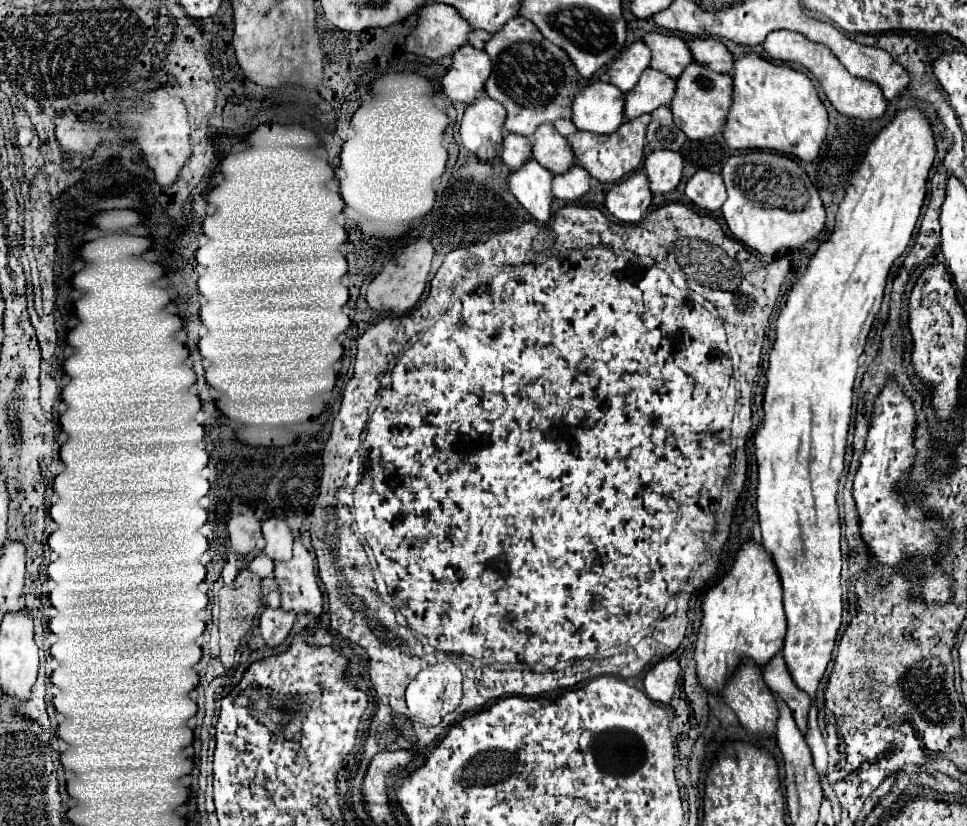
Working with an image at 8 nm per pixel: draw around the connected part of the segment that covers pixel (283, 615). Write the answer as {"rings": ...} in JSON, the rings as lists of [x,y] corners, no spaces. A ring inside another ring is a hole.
{"rings":[[[267,606],[261,612],[261,620],[259,620],[259,632],[263,640],[267,642],[267,646],[281,644],[291,632],[293,620],[295,620],[295,612],[285,612],[283,608]]]}

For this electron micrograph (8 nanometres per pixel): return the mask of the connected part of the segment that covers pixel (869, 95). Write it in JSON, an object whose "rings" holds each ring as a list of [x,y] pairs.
{"rings":[[[779,30],[779,32],[771,32],[765,38],[763,48],[775,62],[783,62],[783,64],[793,62],[793,64],[805,66],[819,80],[823,92],[827,94],[829,102],[835,106],[835,110],[839,114],[849,116],[849,118],[861,118],[861,120],[877,120],[885,114],[887,100],[885,100],[883,92],[879,90],[879,86],[869,80],[861,80],[861,78],[847,74],[847,70],[831,54],[831,50],[827,50],[827,46],[823,46],[819,42],[811,42],[807,36],[799,36],[797,32]]]}

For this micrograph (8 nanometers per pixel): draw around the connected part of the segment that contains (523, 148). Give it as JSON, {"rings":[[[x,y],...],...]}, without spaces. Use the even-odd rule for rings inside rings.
{"rings":[[[519,134],[503,136],[503,154],[501,160],[507,164],[509,170],[519,170],[523,162],[531,158],[531,140]]]}

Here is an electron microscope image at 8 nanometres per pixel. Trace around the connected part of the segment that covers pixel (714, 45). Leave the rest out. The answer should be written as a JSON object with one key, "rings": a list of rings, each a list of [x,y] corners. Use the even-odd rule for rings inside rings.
{"rings":[[[705,38],[705,40],[693,40],[693,42],[689,42],[689,46],[695,56],[695,62],[707,66],[713,72],[731,74],[731,70],[735,66],[735,58],[723,42],[713,40],[713,38]]]}

